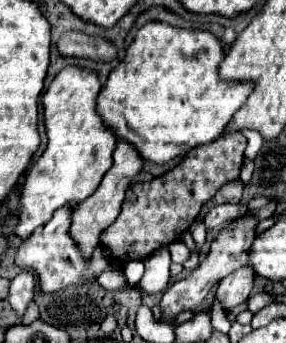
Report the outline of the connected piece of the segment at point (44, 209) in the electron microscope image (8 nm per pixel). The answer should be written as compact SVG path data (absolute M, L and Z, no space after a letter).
M66 66L56 74L44 94L42 104L48 146L38 162L28 170L28 178L22 184L20 224L16 228L20 238L28 238L28 234L48 222L58 208L66 204L76 206L86 200L98 188L102 176L110 170L118 140L96 112L96 98L100 90L102 84L96 70Z

